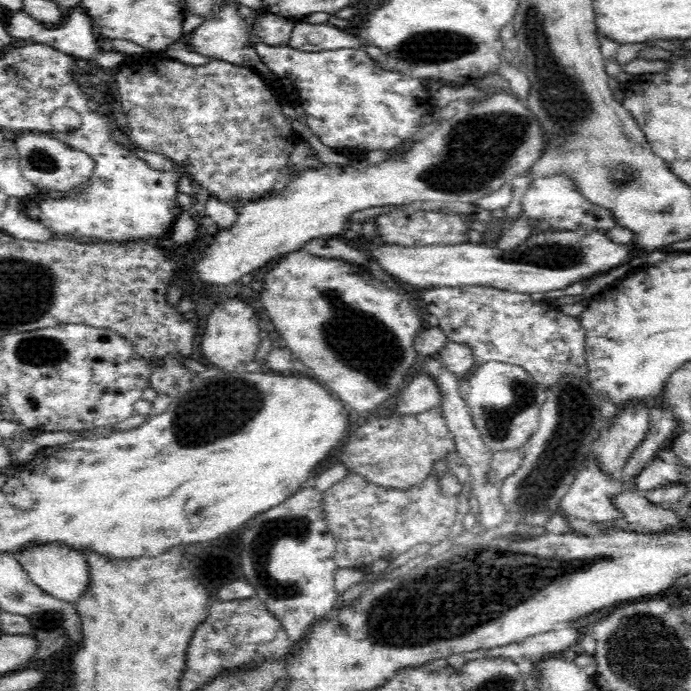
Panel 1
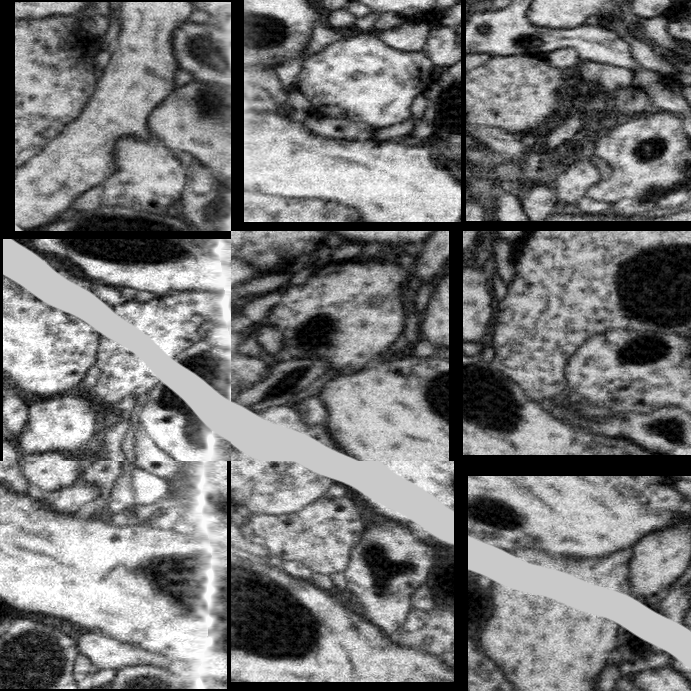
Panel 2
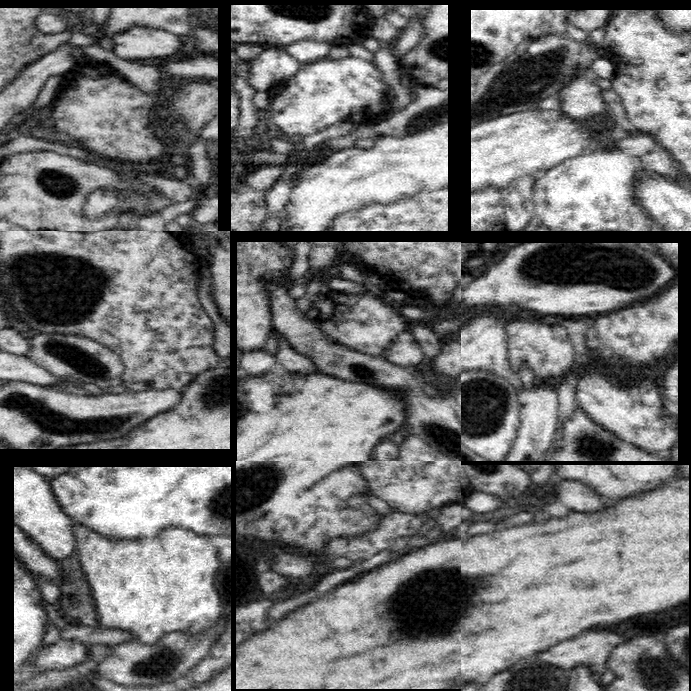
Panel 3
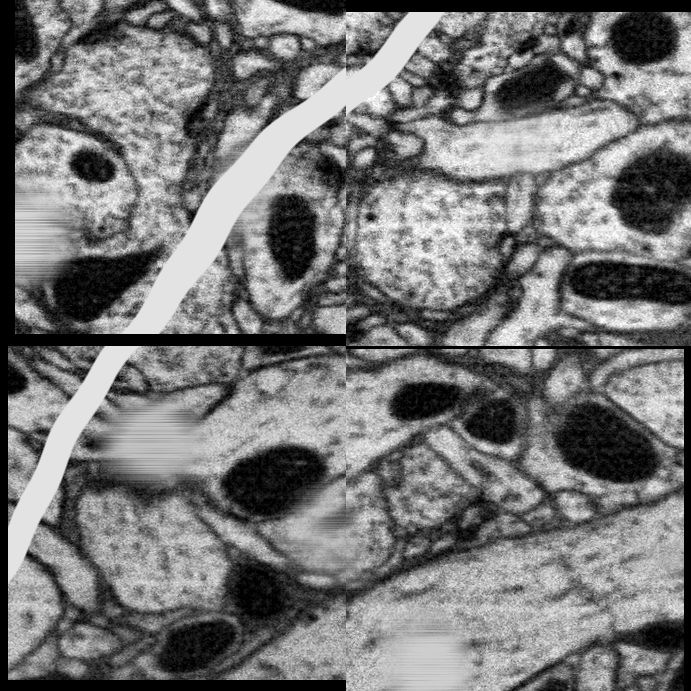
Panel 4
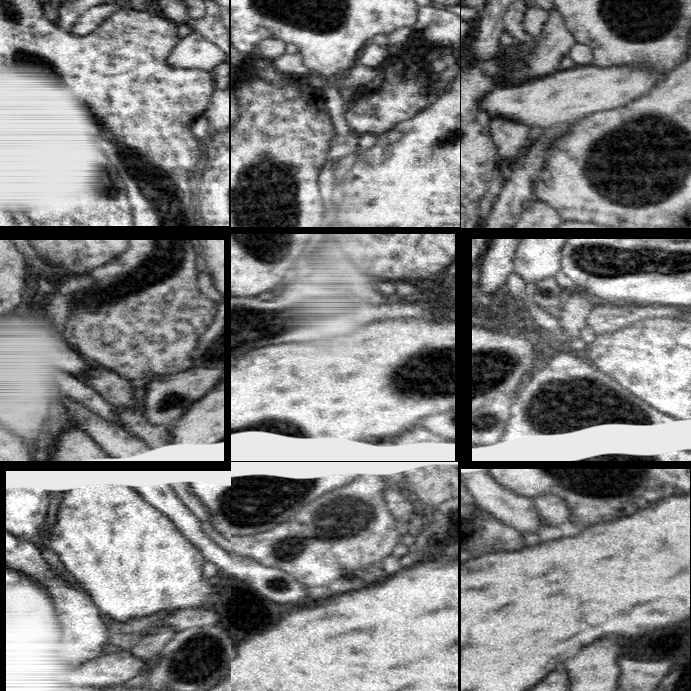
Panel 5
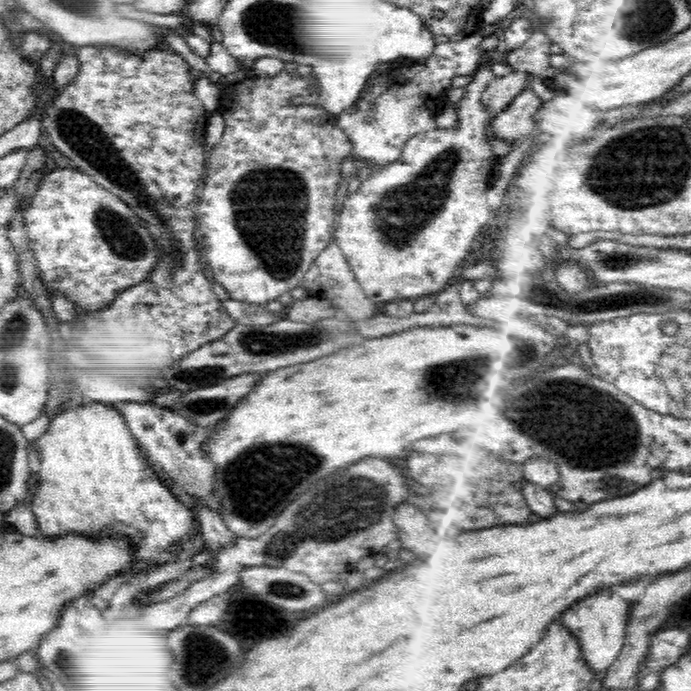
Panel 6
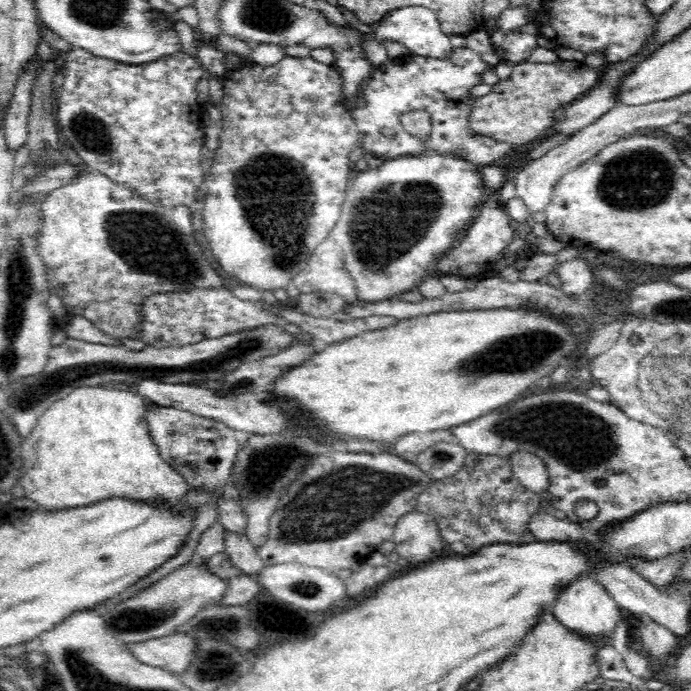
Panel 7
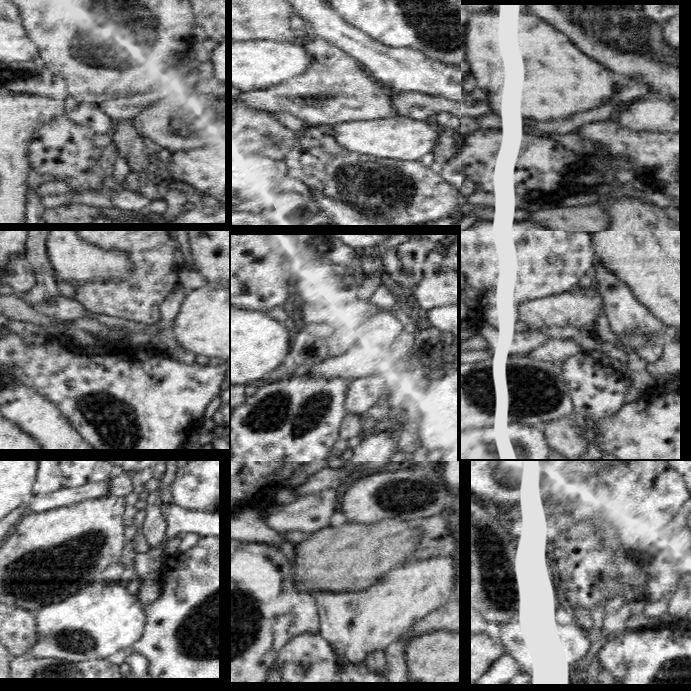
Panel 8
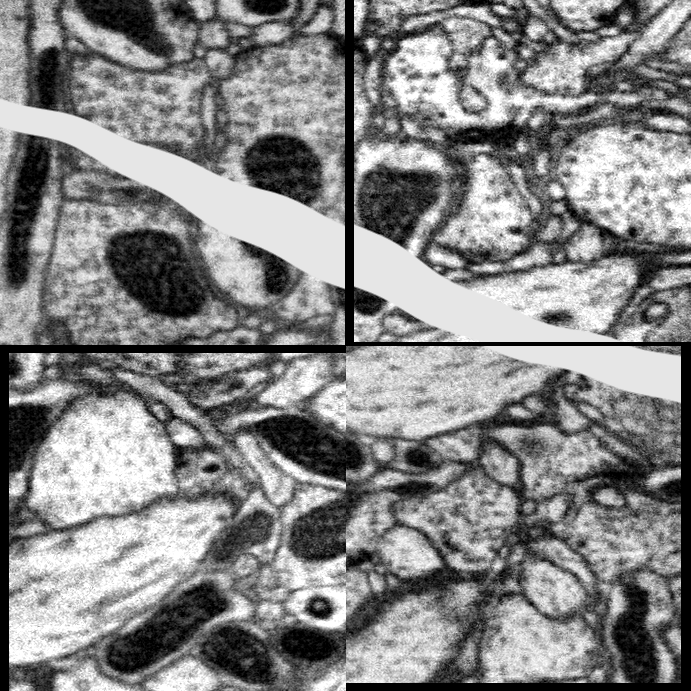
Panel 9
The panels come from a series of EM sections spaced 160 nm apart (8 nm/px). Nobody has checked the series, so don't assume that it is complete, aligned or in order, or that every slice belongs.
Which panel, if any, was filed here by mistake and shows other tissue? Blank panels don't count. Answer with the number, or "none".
8

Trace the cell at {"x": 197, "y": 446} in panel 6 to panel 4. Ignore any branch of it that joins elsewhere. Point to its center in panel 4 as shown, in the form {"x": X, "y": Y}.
{"x": 89, "y": 354}

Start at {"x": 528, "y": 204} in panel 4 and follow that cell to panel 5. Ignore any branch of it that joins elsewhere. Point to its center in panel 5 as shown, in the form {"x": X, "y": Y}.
{"x": 509, "y": 136}

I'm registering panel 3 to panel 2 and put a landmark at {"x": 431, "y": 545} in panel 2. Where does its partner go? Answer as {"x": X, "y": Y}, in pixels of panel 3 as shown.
{"x": 250, "y": 533}

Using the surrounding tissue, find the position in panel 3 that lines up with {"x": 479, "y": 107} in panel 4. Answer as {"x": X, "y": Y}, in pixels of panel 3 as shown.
{"x": 480, "y": 98}

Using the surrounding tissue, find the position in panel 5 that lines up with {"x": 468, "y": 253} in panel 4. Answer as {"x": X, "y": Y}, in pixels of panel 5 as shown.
{"x": 455, "y": 211}

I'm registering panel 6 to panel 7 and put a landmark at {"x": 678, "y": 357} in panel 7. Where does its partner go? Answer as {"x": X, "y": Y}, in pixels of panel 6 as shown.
{"x": 680, "y": 349}

